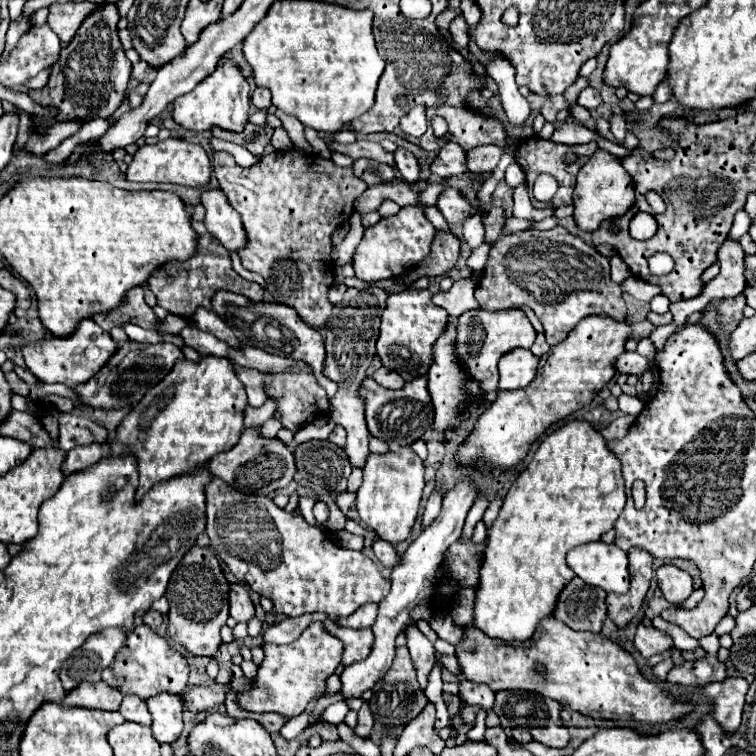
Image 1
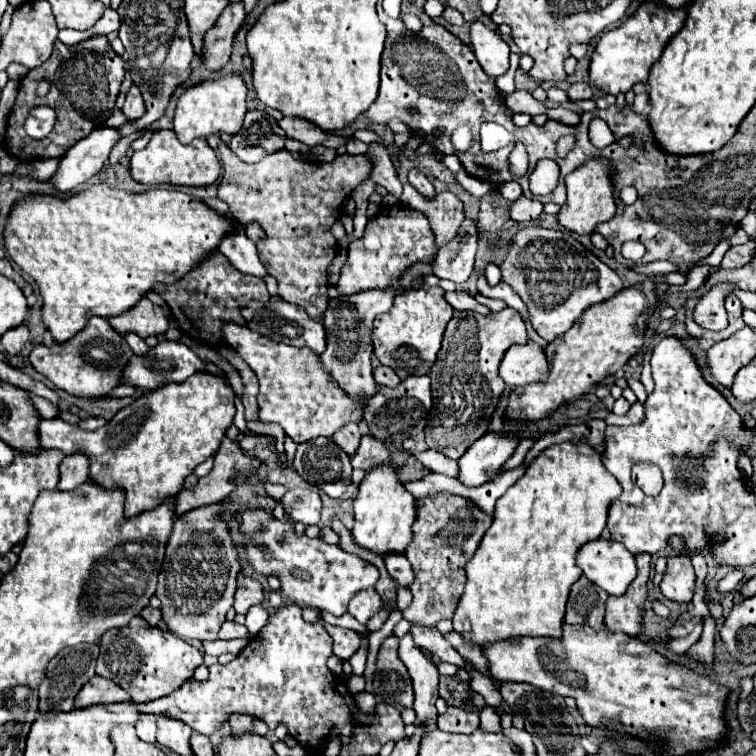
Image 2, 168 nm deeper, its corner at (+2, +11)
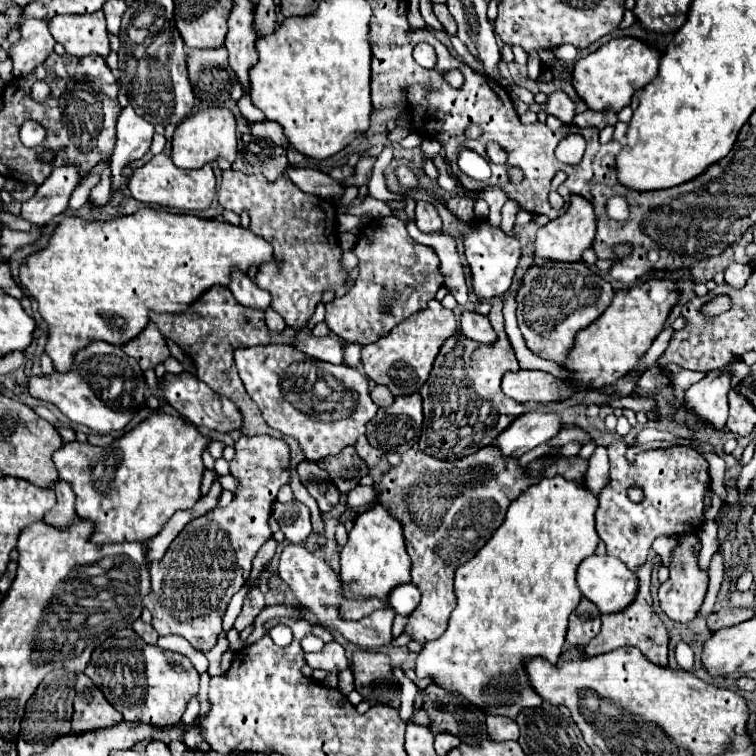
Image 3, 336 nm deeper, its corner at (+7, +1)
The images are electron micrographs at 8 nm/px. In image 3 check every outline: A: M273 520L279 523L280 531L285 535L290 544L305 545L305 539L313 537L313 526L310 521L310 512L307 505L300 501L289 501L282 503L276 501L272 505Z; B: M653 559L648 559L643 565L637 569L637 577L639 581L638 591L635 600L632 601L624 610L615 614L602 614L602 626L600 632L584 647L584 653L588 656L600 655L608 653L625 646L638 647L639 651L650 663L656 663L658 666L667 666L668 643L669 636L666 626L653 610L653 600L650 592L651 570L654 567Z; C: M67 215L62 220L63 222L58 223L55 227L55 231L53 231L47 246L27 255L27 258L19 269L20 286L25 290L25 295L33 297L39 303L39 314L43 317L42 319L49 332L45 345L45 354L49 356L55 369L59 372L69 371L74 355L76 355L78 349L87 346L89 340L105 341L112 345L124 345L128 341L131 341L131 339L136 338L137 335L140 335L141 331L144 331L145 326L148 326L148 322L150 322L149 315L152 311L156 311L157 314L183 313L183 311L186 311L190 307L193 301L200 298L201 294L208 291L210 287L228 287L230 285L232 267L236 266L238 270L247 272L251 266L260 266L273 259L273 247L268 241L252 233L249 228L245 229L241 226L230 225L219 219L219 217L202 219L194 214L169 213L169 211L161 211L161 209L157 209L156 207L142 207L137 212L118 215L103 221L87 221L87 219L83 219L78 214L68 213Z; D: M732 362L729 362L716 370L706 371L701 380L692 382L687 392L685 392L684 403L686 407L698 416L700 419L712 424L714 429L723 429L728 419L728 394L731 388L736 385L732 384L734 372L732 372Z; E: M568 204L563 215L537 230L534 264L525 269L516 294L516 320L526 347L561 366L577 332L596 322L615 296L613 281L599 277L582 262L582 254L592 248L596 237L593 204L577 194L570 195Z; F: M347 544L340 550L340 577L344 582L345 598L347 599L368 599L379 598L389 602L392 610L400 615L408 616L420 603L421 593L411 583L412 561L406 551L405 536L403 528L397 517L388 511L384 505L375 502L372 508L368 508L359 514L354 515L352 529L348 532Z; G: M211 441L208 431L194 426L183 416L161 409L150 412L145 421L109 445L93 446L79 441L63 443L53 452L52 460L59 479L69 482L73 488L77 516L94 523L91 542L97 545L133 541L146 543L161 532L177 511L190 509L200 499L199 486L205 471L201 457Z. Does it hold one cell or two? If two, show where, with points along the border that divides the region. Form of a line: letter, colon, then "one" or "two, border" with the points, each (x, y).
A: one
B: one
C: one
D: one
E: two, border (581, 261), (556, 261), (548, 259), (539, 265), (534, 264)
F: two, border (410, 582), (401, 582), (396, 585), (388, 593), (388, 601)
G: one

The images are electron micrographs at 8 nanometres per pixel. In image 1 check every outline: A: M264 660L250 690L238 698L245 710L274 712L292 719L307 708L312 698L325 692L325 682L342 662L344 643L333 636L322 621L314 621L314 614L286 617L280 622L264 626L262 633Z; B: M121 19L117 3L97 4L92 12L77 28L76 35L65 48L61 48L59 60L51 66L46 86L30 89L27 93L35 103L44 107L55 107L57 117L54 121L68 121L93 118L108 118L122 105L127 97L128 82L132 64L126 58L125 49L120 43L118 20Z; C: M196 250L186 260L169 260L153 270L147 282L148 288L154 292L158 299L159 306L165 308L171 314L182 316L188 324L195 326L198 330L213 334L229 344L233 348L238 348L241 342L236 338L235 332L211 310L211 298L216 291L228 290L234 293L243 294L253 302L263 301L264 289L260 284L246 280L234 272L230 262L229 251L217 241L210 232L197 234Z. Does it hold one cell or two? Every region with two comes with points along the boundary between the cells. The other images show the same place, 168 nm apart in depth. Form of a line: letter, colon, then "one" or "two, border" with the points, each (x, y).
A: two, border (315, 621), (297, 639), (290, 643), (263, 644)
B: one
C: two, border (210, 309), (199, 306), (188, 321)

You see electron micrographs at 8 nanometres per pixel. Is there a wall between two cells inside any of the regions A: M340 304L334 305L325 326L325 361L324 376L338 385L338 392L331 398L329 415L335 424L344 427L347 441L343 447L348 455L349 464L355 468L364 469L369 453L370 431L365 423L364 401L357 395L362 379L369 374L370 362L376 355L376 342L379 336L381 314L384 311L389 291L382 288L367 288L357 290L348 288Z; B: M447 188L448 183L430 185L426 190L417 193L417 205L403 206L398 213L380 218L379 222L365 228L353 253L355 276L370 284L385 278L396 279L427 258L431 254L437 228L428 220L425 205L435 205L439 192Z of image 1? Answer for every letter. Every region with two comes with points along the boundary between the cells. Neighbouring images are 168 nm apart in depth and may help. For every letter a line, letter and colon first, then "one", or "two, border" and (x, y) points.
A: one
B: one

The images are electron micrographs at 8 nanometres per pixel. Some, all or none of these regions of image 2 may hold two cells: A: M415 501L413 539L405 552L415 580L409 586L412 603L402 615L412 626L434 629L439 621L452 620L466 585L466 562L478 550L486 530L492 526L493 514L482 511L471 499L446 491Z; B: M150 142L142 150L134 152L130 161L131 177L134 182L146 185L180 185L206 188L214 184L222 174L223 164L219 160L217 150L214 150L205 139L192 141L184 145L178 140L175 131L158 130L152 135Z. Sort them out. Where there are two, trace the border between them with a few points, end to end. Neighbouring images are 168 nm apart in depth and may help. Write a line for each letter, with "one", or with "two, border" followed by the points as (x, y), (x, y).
A: one
B: one

